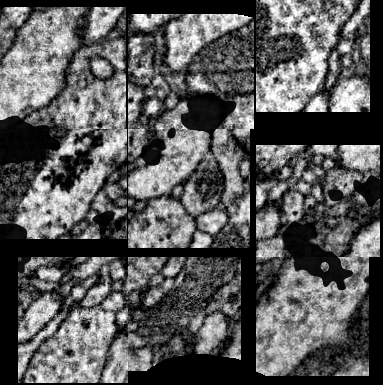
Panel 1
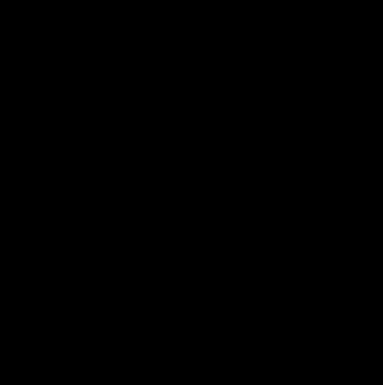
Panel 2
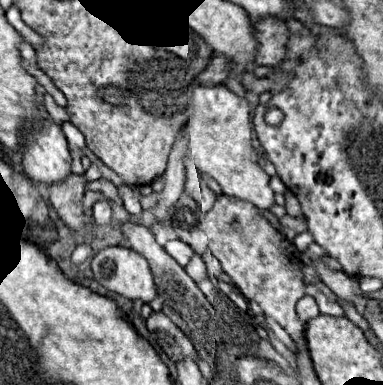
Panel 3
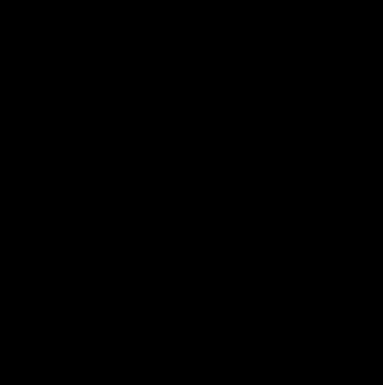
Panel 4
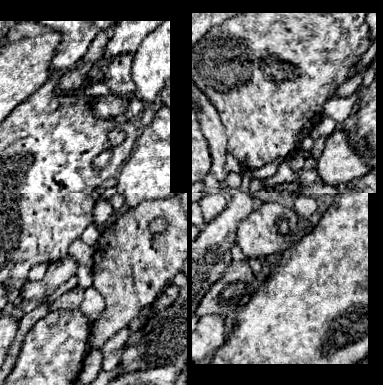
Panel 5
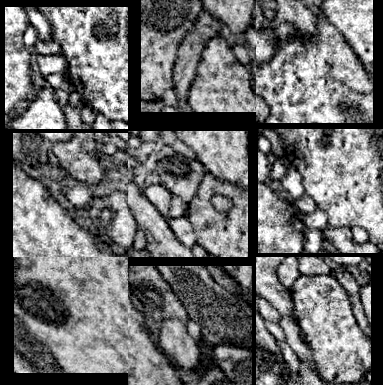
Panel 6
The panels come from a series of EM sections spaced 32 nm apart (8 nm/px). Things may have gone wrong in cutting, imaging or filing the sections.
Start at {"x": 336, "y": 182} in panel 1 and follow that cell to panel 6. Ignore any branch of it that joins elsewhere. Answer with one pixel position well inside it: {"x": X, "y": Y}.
{"x": 79, "y": 157}

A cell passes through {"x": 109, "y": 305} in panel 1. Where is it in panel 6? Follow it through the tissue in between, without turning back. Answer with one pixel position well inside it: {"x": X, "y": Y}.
{"x": 288, "y": 273}

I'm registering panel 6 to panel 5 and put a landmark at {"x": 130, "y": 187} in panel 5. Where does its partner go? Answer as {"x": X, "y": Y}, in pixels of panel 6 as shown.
{"x": 234, "y": 145}

